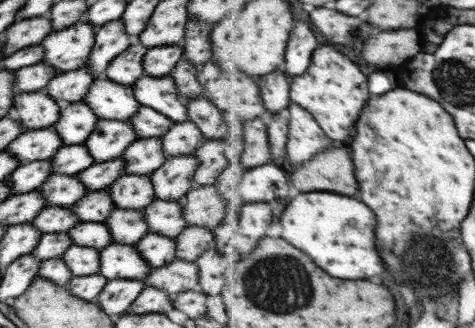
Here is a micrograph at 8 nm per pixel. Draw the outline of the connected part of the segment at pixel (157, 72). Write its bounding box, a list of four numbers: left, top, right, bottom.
[142,45,181,77]

